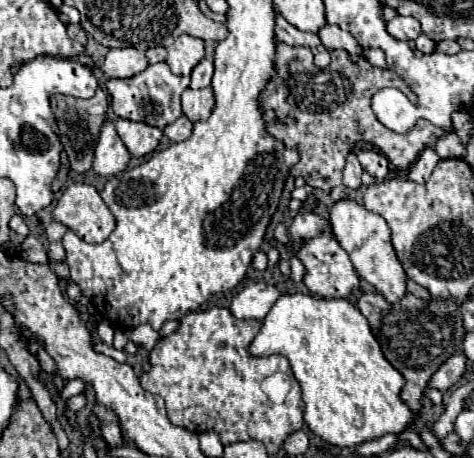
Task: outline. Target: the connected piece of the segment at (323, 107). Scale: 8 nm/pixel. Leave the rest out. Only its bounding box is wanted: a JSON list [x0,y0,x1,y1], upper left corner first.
[261,42,449,190]

